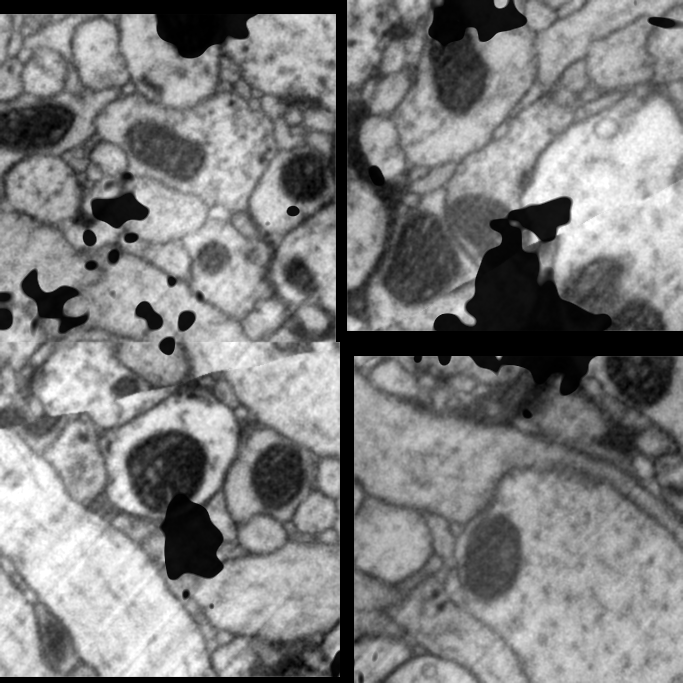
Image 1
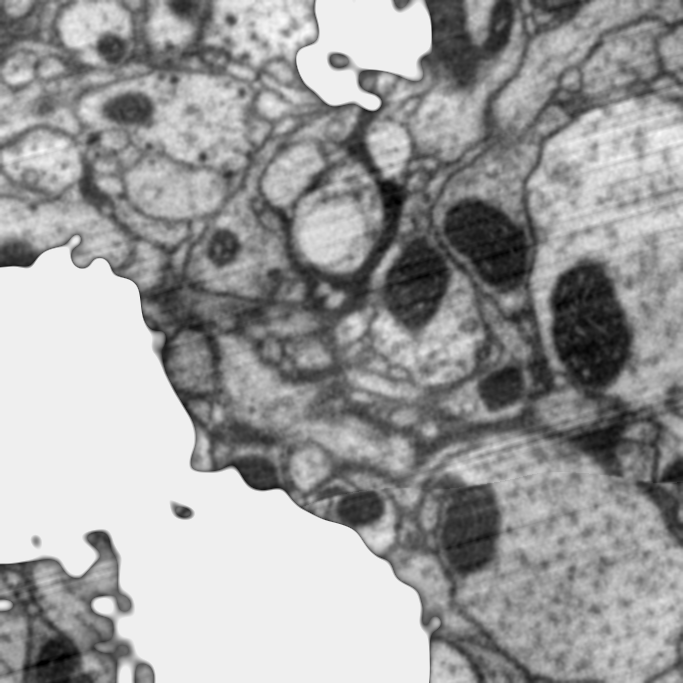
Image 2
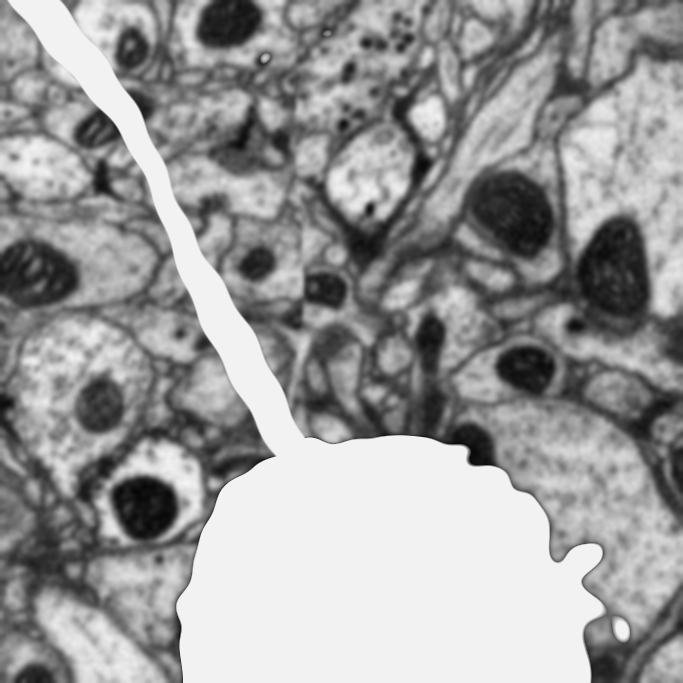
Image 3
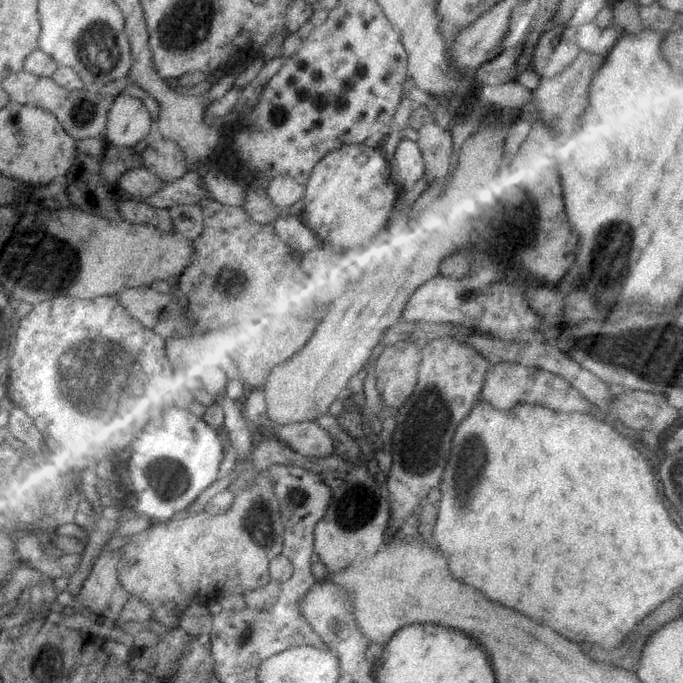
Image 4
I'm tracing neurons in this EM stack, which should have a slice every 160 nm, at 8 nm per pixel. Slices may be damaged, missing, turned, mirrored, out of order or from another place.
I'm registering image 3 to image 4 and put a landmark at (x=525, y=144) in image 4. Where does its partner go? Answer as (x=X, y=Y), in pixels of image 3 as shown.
(x=543, y=113)

